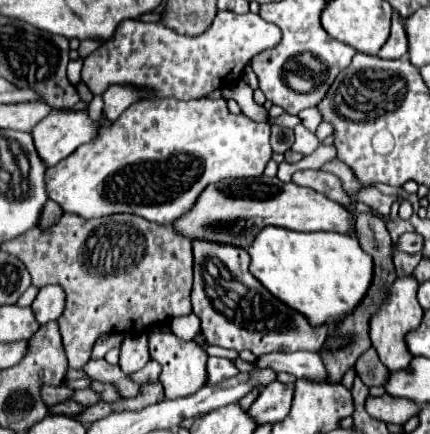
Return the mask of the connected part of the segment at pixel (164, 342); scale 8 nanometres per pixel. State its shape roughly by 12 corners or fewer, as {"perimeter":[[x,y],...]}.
{"perimeter":[[149,334],[165,398],[191,396],[207,378],[205,348]]}

